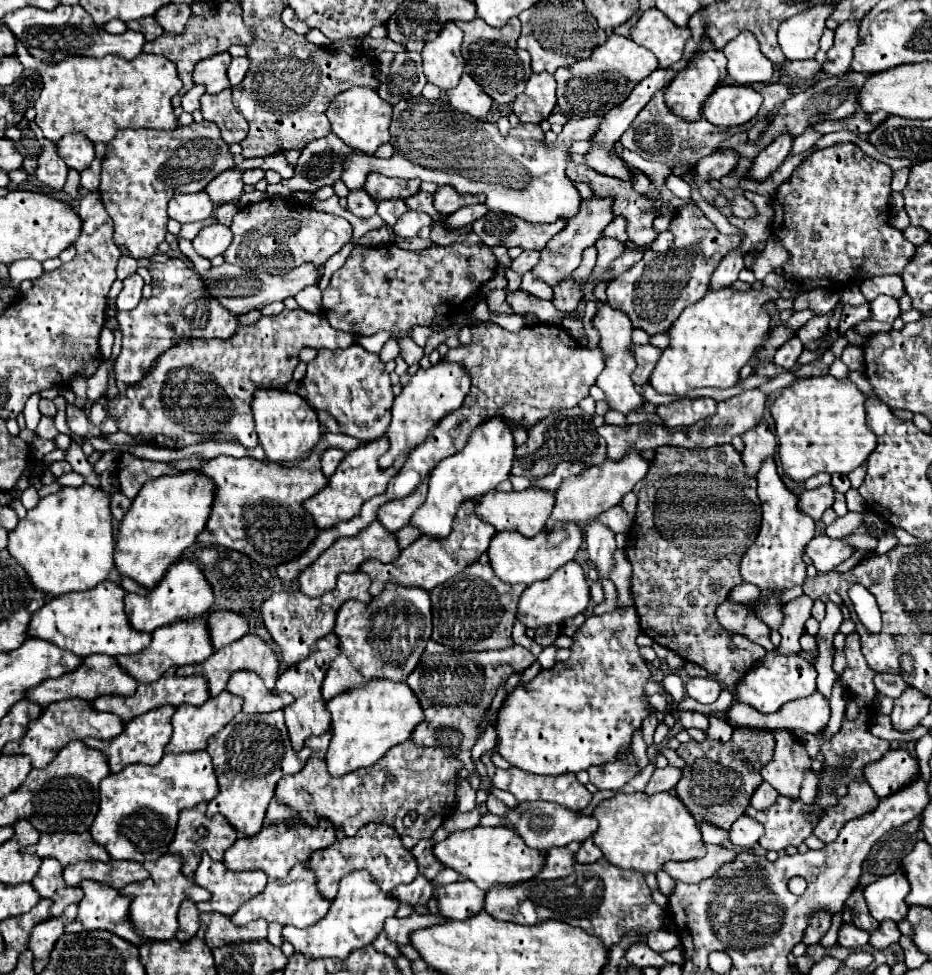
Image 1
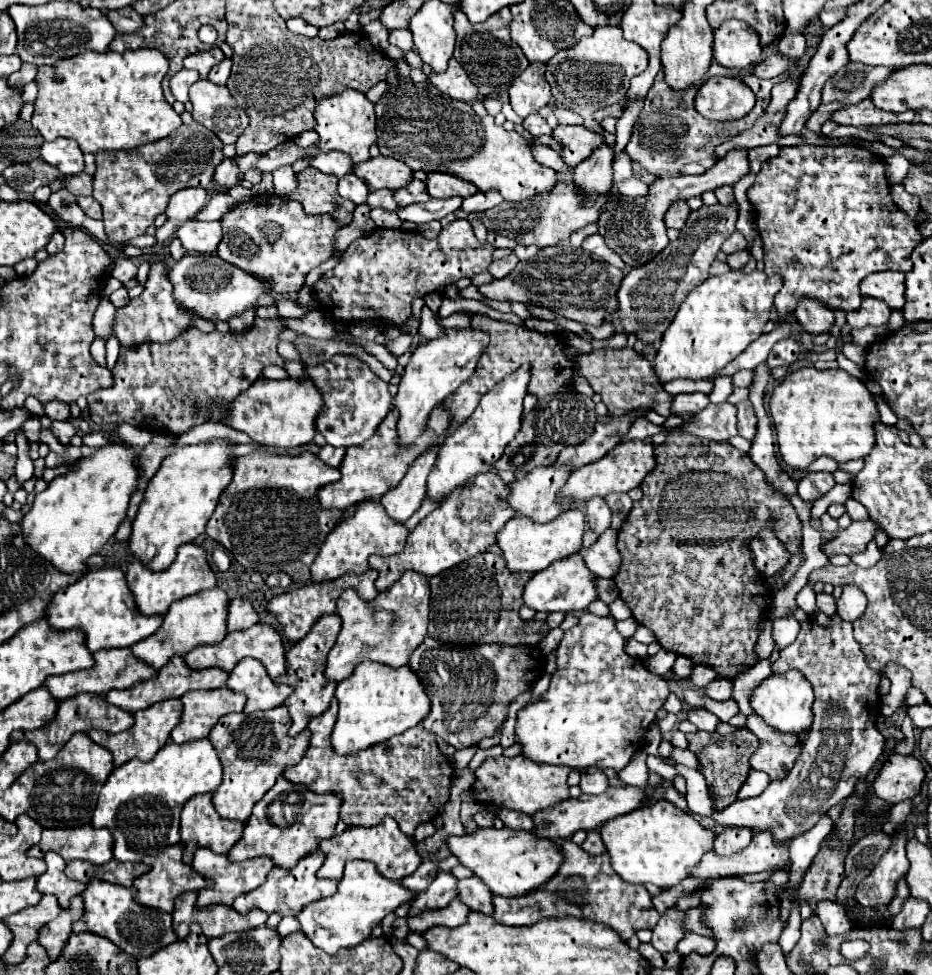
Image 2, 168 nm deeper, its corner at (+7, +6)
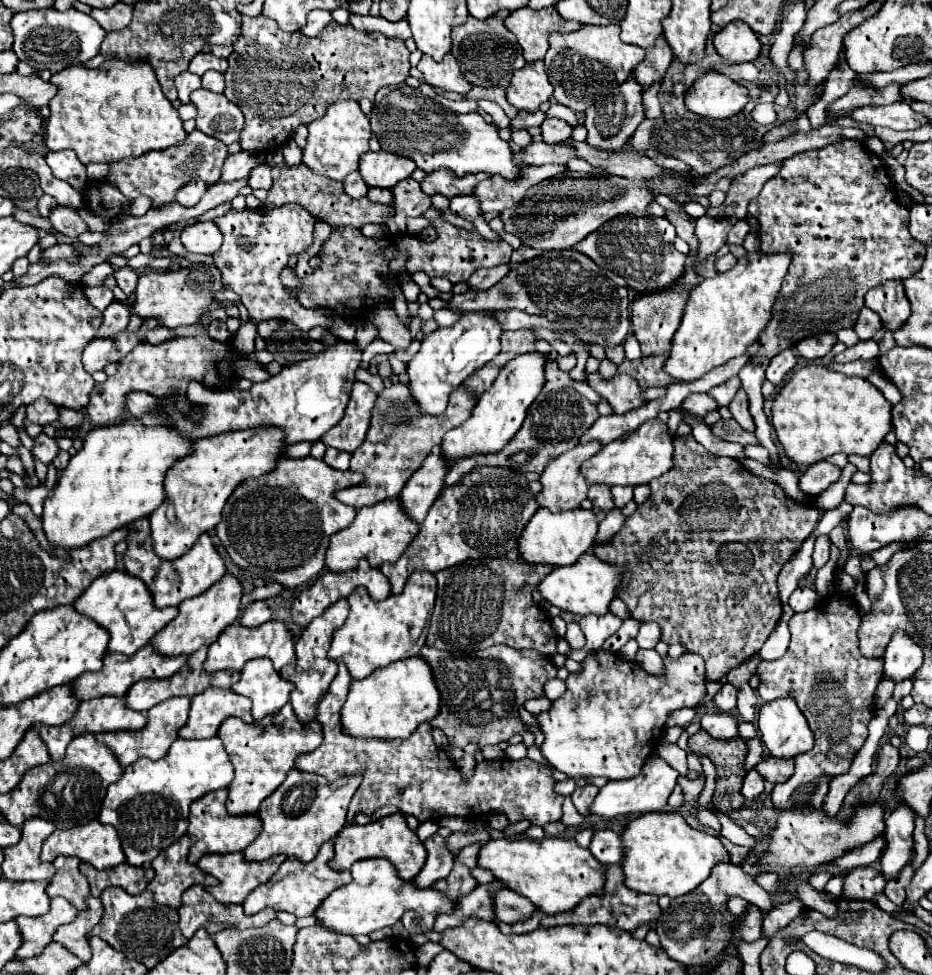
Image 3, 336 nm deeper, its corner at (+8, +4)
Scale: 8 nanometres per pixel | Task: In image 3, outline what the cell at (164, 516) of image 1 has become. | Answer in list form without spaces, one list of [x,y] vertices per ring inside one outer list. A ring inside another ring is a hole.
[[[257,426],[249,430],[223,432],[199,438],[195,440],[193,448],[195,450],[191,456],[175,462],[175,466],[167,472],[165,478],[167,500],[149,516],[153,550],[163,560],[175,560],[183,556],[185,552],[189,552],[189,548],[197,542],[197,538],[203,532],[213,530],[221,522],[223,506],[227,498],[233,494],[233,490],[247,478],[257,478],[263,476],[265,472],[273,472],[287,444],[279,428]],[[169,504],[173,504],[175,508],[175,522],[169,522],[165,516]]]

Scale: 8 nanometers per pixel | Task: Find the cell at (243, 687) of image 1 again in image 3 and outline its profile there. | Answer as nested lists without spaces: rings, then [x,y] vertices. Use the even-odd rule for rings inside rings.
[[[255,658],[241,670],[241,680],[233,684],[233,692],[253,700],[253,718],[261,720],[265,716],[277,714],[287,702],[293,690],[289,680],[283,680],[273,664],[265,658]]]

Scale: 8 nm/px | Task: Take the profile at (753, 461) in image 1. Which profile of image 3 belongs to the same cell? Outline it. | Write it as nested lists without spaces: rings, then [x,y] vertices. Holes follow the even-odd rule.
[[[739,390],[735,394],[735,398],[731,400],[729,404],[729,410],[733,414],[733,418],[739,422],[739,426],[747,432],[753,432],[755,430],[755,424],[753,424],[753,418],[749,414],[749,400],[747,400],[747,394],[743,390]]]

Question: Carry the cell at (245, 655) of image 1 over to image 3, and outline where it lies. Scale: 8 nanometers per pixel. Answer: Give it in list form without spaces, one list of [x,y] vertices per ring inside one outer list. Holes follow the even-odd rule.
[[[269,620],[269,622],[265,622],[257,628],[245,628],[245,626],[239,626],[239,624],[229,626],[219,636],[219,640],[209,646],[209,654],[207,654],[207,660],[205,660],[205,670],[207,672],[219,672],[219,670],[229,670],[231,668],[231,670],[241,672],[247,660],[261,658],[261,656],[267,656],[277,670],[281,670],[287,664],[295,664],[293,634],[283,622]]]

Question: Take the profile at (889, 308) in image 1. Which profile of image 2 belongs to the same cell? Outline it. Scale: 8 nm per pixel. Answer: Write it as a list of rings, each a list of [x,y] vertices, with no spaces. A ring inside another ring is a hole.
[[[862,296],[862,306],[846,314],[846,320],[852,328],[880,326],[890,320],[890,308],[886,306],[886,302],[878,302],[878,298]]]

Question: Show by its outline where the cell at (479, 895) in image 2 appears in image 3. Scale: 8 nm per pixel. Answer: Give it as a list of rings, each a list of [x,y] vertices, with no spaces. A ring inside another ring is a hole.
[[[501,890],[497,892],[497,898],[495,898],[495,916],[497,916],[497,922],[521,922],[521,920],[527,920],[533,912],[535,912],[535,904],[525,900],[525,896],[513,892],[513,890]]]

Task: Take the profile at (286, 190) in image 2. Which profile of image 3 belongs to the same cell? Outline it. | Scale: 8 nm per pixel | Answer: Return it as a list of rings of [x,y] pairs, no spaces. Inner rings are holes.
[[[289,140],[289,142],[283,146],[283,156],[285,156],[285,162],[287,162],[289,166],[301,164],[301,148],[299,148],[293,140]]]

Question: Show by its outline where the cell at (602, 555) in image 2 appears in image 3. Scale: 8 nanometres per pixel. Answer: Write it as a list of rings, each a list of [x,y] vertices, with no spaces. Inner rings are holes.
[[[613,508],[613,512],[609,512],[601,524],[599,524],[599,532],[597,532],[597,542],[601,540],[609,540],[609,536],[613,536],[615,532],[619,532],[619,528],[623,526],[625,516],[621,514],[619,508]]]

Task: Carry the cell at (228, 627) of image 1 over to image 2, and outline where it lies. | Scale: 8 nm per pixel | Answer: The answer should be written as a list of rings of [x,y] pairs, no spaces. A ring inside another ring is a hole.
[[[230,600],[228,604],[228,632],[236,632],[236,630],[246,630],[250,626],[254,626],[258,622],[258,614],[252,608],[250,602],[246,600]]]

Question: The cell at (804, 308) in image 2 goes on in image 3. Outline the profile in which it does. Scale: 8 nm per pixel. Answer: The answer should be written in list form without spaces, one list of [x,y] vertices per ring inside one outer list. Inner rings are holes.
[[[825,332],[821,336],[813,336],[813,338],[805,338],[795,346],[797,348],[797,356],[805,358],[805,360],[823,358],[823,356],[827,356],[831,352],[835,342],[837,342],[837,336],[831,334],[831,332]]]

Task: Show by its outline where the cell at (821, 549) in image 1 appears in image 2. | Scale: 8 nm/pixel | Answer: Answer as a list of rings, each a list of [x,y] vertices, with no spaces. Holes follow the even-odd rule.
[[[866,520],[866,522],[852,522],[846,530],[840,530],[838,536],[834,536],[832,540],[828,540],[822,546],[822,552],[826,556],[836,556],[836,554],[858,554],[864,552],[866,544],[874,538],[874,532],[878,530],[878,524],[874,520]]]

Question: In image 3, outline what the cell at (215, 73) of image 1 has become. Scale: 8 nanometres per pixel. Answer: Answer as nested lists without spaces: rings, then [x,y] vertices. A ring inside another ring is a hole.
[[[201,52],[197,54],[191,64],[189,64],[189,72],[203,76],[207,70],[217,70],[217,72],[225,72],[227,68],[227,60],[225,58],[217,58],[211,52]]]

